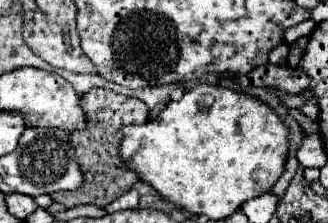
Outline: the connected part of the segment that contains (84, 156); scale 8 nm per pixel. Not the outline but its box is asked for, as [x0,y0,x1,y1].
[50,89,148,207]

